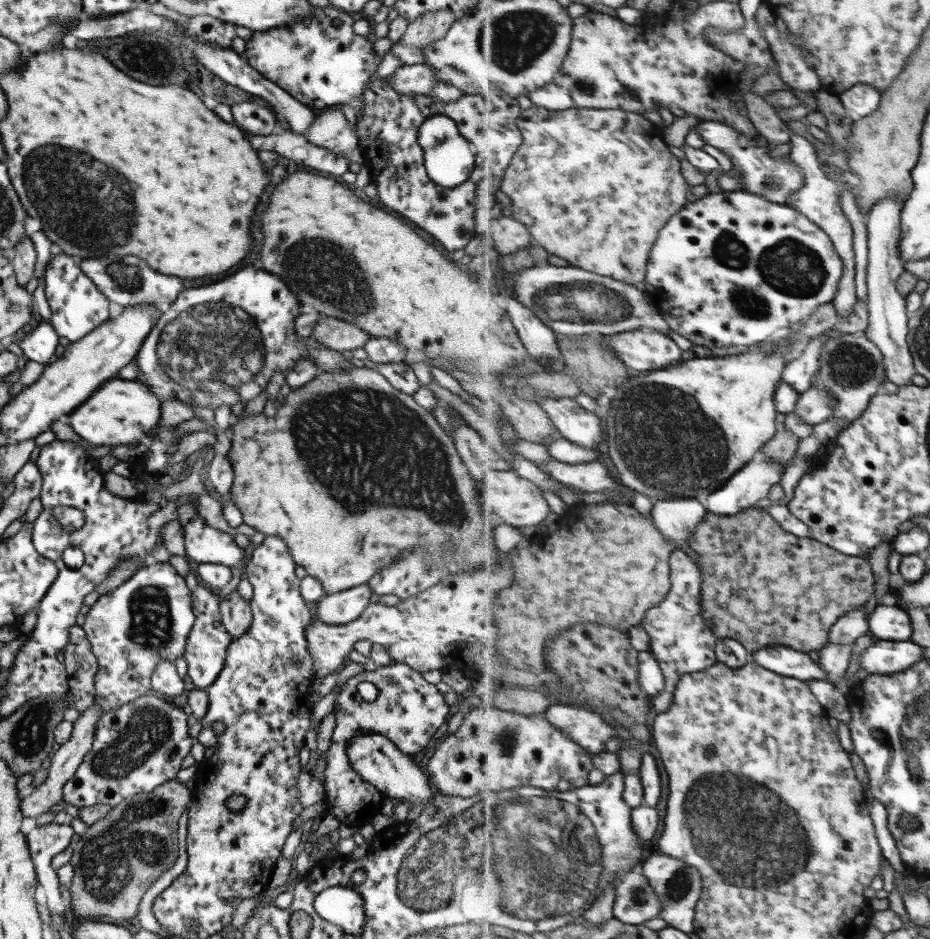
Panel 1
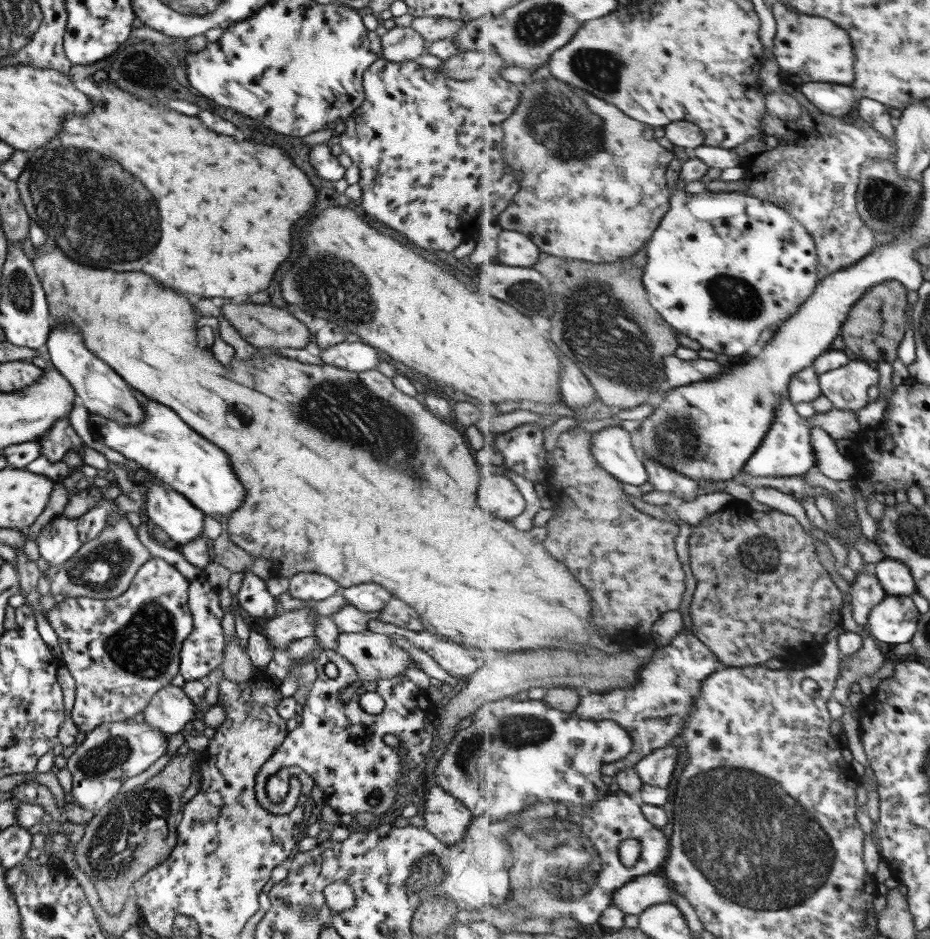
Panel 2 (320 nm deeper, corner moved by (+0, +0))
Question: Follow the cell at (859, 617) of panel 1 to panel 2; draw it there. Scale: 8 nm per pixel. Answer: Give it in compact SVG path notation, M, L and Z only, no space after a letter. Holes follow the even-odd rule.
M866 563L868 571L859 571L852 583L851 610L857 624L869 627L871 611L886 597L886 590L874 572L876 565Z

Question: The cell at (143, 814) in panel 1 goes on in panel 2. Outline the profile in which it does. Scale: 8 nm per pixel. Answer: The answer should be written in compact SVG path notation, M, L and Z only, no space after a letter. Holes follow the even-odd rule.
M189 750L186 754L173 755L163 770L131 790L117 793L86 823L81 840L74 845L74 855L77 866L89 877L109 916L122 910L131 883L169 856L176 841L179 798L189 785L194 760L203 756L204 752Z

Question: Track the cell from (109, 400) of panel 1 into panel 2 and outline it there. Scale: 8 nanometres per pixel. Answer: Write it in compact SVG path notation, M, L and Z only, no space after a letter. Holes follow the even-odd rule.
M138 395L144 419L137 424L119 424L98 414L88 415L89 431L94 440L120 452L141 466L141 471L160 479L181 493L204 516L227 517L244 499L244 488L236 479L227 454L195 433L174 410Z

